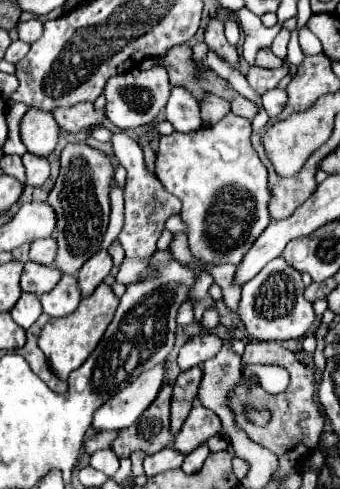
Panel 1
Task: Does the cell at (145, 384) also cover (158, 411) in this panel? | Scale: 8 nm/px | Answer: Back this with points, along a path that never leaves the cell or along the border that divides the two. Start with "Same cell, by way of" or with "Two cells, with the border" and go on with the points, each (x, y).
Two cells, with the border (117, 430), (125, 429), (130, 427), (132, 423), (135, 423), (140, 418), (140, 415), (154, 402), (163, 384), (165, 384)

